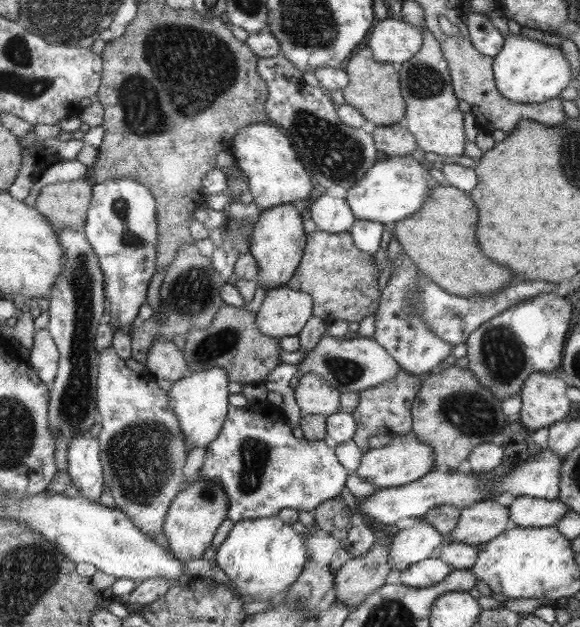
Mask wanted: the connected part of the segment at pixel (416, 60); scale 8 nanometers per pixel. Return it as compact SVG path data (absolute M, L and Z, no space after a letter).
M423 28L422 46L413 58L397 66L398 80L401 84L402 98L406 102L406 111L402 121L407 132L415 138L416 147L424 152L430 151L438 156L455 157L463 153L463 125L461 111L457 109L457 101L451 93L449 73L445 65L446 58L442 55L441 44L434 35Z

